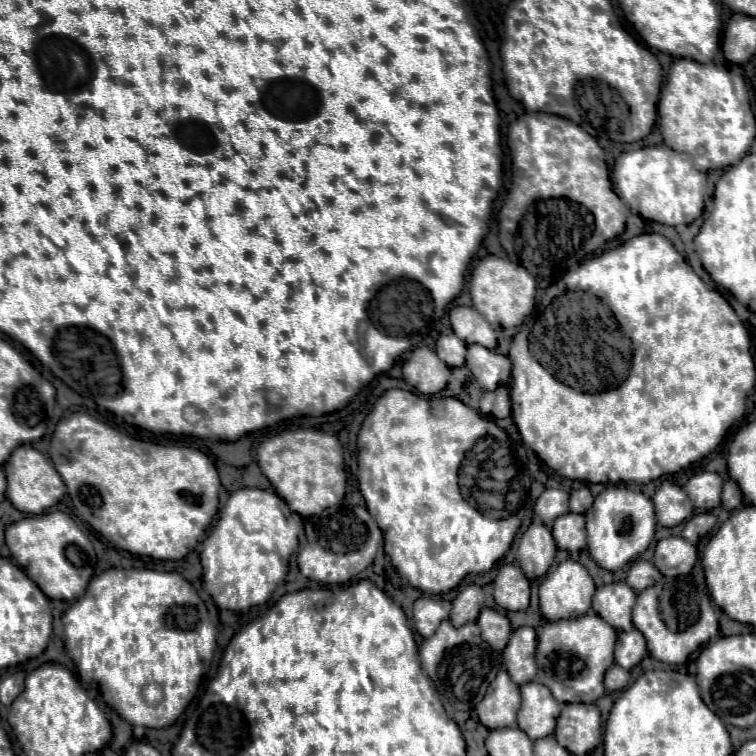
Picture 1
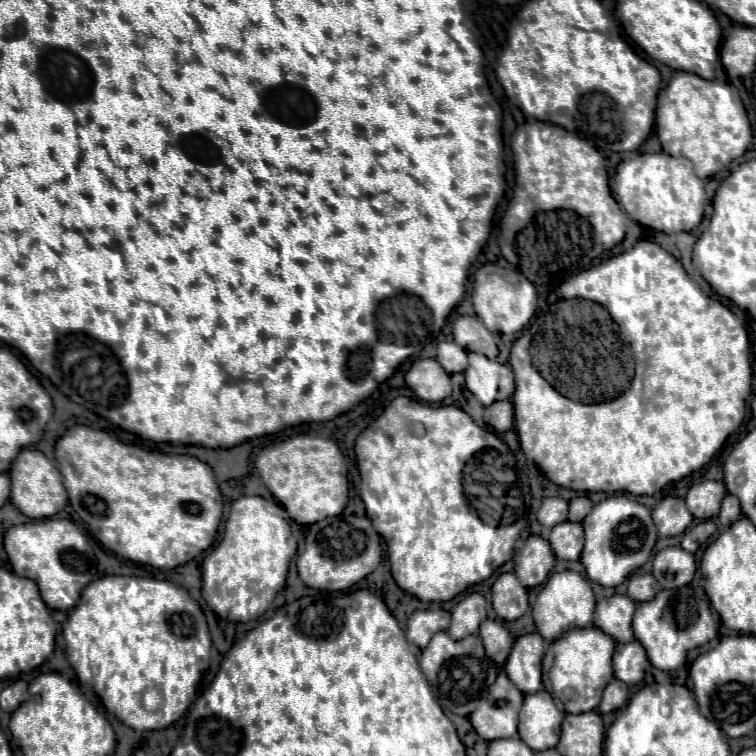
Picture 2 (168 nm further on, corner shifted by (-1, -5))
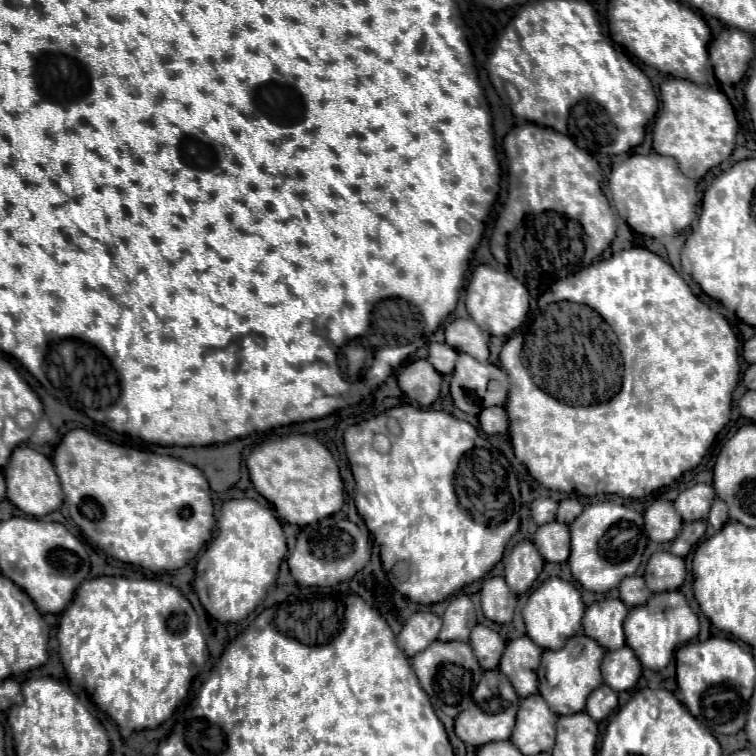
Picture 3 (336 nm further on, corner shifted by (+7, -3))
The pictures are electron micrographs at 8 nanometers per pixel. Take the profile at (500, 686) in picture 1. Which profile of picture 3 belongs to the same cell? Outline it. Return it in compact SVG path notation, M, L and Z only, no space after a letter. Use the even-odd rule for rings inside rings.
M489 670L483 674L477 690L473 692L473 704L463 710L455 718L455 734L459 740L463 740L469 746L483 746L487 742L497 742L497 740L509 740L509 734L515 726L515 714L519 706L519 696L513 690L511 682L503 674L493 674L499 670Z

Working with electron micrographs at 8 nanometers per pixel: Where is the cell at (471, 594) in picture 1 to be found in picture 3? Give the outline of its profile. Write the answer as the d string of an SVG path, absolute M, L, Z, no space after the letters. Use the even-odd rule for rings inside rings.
M457 596L451 600L451 604L445 610L443 616L443 628L439 634L441 642L467 642L469 640L469 632L475 624L475 608L469 596Z

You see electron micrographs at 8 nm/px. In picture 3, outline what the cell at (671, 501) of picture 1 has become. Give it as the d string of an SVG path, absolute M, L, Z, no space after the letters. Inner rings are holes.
M657 500L645 510L645 532L651 542L663 544L675 540L681 524L683 522L677 518L677 512L669 500Z

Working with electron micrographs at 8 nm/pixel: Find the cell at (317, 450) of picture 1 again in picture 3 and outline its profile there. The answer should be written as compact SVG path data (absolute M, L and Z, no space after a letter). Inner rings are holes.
M293 434L279 440L267 440L247 458L247 470L255 490L269 500L277 514L295 526L309 526L341 510L343 480L331 452L313 436Z

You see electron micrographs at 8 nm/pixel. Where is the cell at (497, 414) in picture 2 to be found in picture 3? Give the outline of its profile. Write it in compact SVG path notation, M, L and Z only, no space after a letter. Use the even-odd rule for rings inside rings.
M501 406L485 408L479 414L479 424L481 424L481 430L485 434L507 434L509 420L507 420L507 414L505 414L505 408L501 408Z

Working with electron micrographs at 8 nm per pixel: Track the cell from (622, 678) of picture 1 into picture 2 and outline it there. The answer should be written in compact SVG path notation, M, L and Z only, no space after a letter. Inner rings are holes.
M613 678L605 690L603 690L603 700L599 704L599 712L607 714L607 712L613 712L613 710L619 710L629 698L629 686L617 678Z

